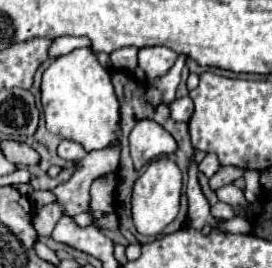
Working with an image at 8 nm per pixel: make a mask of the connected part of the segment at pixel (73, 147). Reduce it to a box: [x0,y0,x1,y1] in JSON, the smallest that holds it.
[57,139,87,161]

